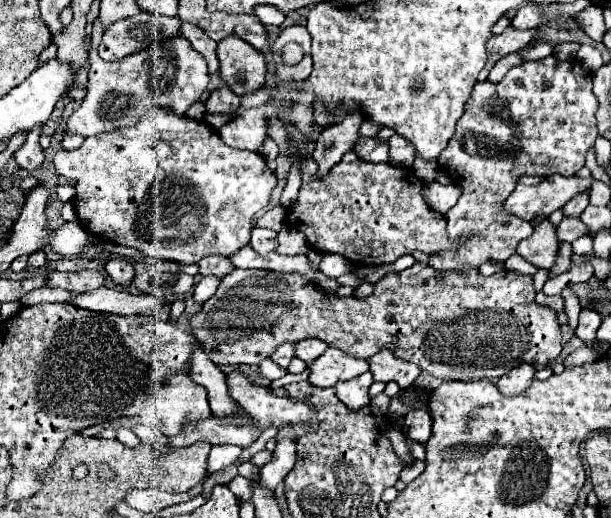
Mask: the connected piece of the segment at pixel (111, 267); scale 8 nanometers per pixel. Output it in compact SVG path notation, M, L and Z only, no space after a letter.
M113 257L105 263L107 273L111 275L111 279L123 287L123 289L133 289L133 265L121 257Z

